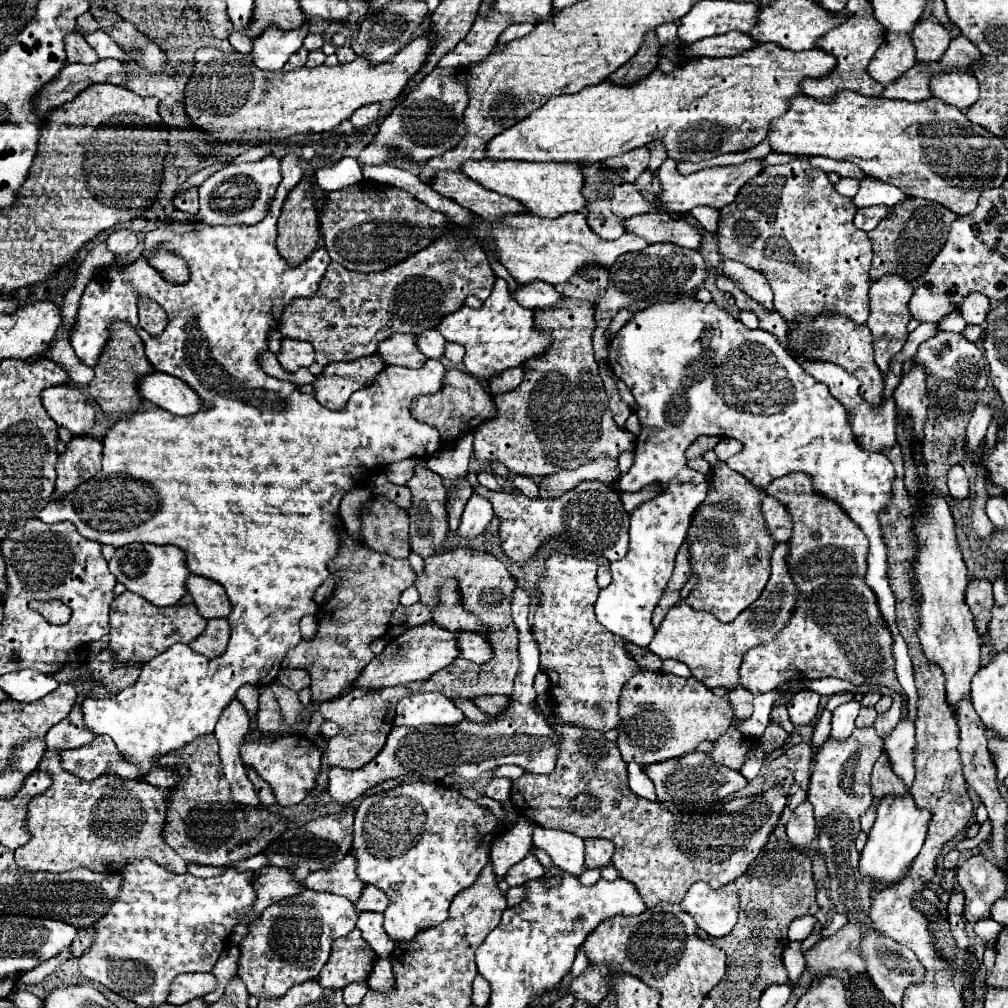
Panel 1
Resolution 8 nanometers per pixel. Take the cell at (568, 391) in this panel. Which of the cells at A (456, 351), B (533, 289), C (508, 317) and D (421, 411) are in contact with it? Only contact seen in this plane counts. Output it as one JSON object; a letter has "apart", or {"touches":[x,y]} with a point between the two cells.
{"A":"apart","B":{"touches":[549,305]},"C":{"touches":[542,331]},"D":{"touches":[491,417]}}

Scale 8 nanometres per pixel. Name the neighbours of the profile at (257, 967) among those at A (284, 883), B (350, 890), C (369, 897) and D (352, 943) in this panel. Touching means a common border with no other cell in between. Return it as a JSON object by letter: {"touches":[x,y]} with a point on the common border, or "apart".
{"A":{"touches":[279,901]},"B":{"touches":[330,893]},"C":{"touches":[355,909]},"D":{"touches":[331,949]}}

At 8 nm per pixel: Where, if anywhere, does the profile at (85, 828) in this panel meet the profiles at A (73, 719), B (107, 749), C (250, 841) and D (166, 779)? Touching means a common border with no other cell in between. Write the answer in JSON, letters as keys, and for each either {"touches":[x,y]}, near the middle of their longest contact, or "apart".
{"A":{"touches":[53,750]},"B":{"touches":[81,777]},"C":{"touches":[163,829]},"D":{"touches":[153,785]}}

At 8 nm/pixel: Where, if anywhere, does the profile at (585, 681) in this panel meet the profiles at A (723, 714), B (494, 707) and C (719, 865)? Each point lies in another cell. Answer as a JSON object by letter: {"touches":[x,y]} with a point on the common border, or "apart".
{"A":{"touches":[619,697]},"B":"apart","C":{"touches":[579,725]}}

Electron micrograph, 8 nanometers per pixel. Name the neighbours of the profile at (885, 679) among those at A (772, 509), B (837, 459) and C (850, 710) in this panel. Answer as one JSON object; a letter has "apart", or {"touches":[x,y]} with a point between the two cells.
{"A":{"touches":[786,511]},"B":{"touches":[865,560]},"C":"apart"}

